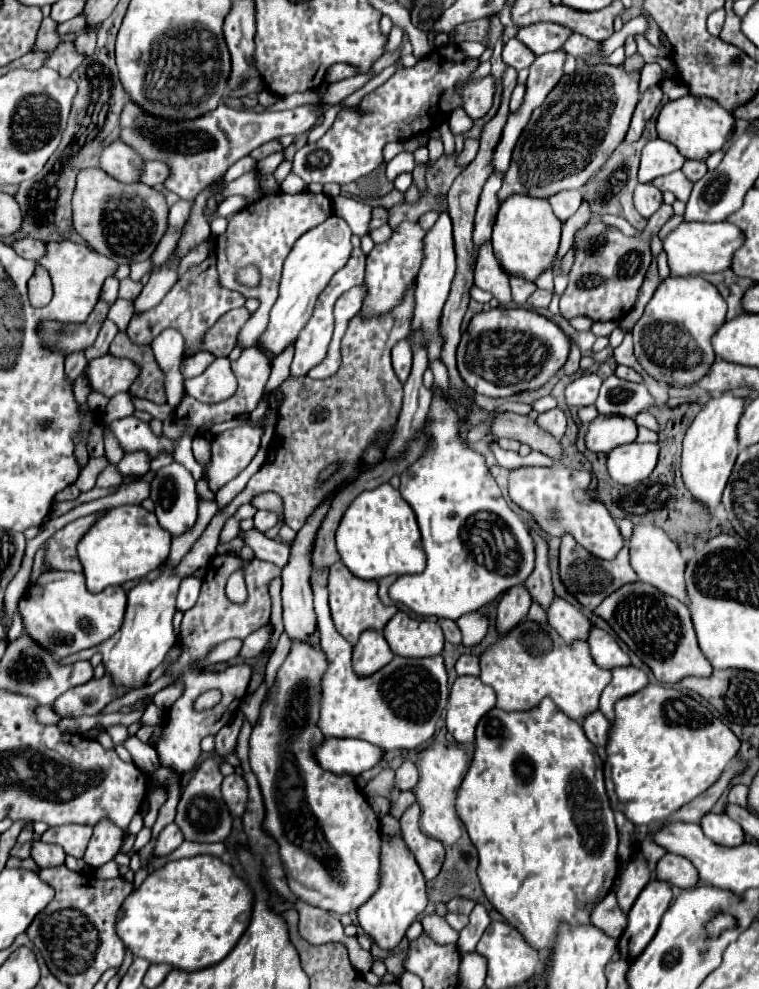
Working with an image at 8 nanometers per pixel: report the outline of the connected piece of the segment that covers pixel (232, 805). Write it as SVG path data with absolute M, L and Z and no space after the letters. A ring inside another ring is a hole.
M231 774L231 776L223 778L221 794L223 794L223 800L225 800L231 816L241 816L245 812L247 784L239 774Z

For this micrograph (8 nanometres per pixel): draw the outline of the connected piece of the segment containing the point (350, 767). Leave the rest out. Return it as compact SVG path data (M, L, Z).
M325 738L321 746L315 748L315 758L323 770L335 774L359 776L383 762L385 752L379 746L369 746L369 742L355 738Z

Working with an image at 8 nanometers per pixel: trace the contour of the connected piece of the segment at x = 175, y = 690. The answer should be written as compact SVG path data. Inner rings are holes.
M173 684L153 696L153 703L160 709L169 708L183 692L183 684Z

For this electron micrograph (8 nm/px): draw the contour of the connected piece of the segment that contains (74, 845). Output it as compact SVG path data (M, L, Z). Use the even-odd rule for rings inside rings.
M65 824L65 826L47 828L47 832L41 836L41 840L59 844L67 854L71 854L75 858L83 858L91 834L93 834L93 826Z

